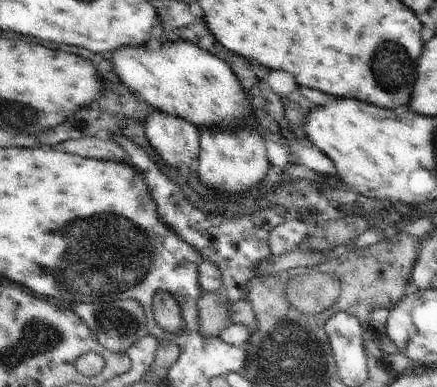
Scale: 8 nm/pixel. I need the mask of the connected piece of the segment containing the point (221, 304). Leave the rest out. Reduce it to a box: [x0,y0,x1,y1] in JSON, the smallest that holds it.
[198,291,232,339]

